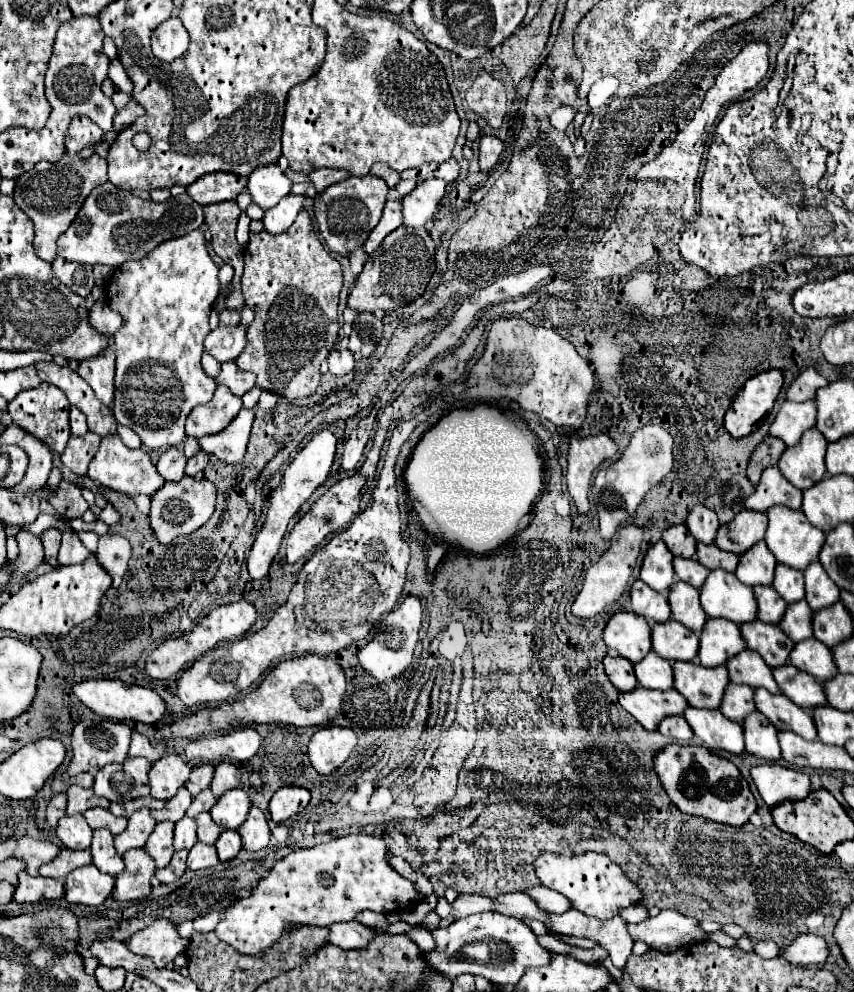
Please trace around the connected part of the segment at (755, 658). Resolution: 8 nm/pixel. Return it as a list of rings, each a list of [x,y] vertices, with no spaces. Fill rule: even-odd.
[[[744,649],[742,653],[728,659],[726,669],[728,669],[728,679],[732,683],[750,685],[754,689],[764,687],[770,693],[780,693],[780,689],[778,689],[778,685],[776,685],[776,681],[772,677],[772,669],[752,649]]]

